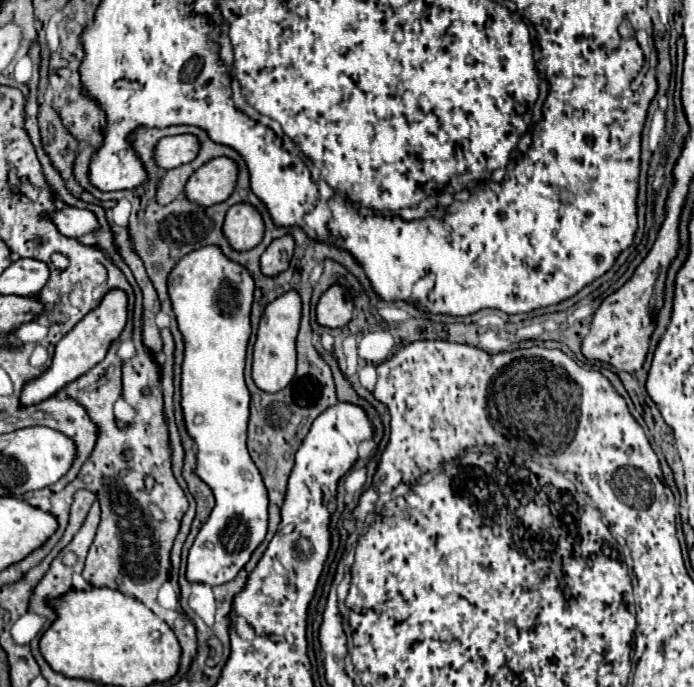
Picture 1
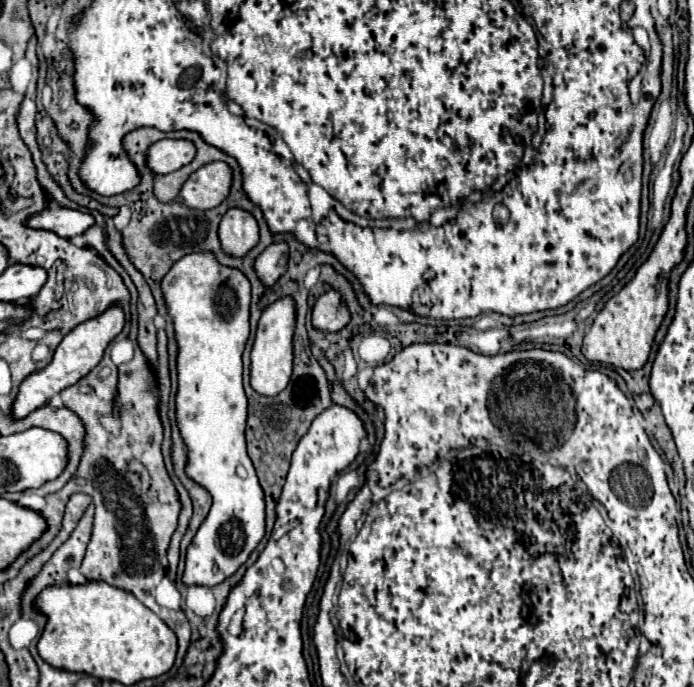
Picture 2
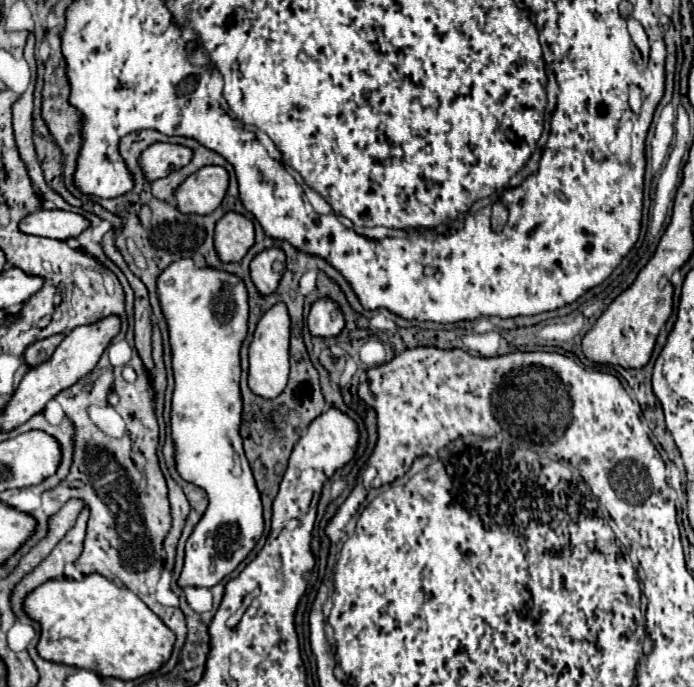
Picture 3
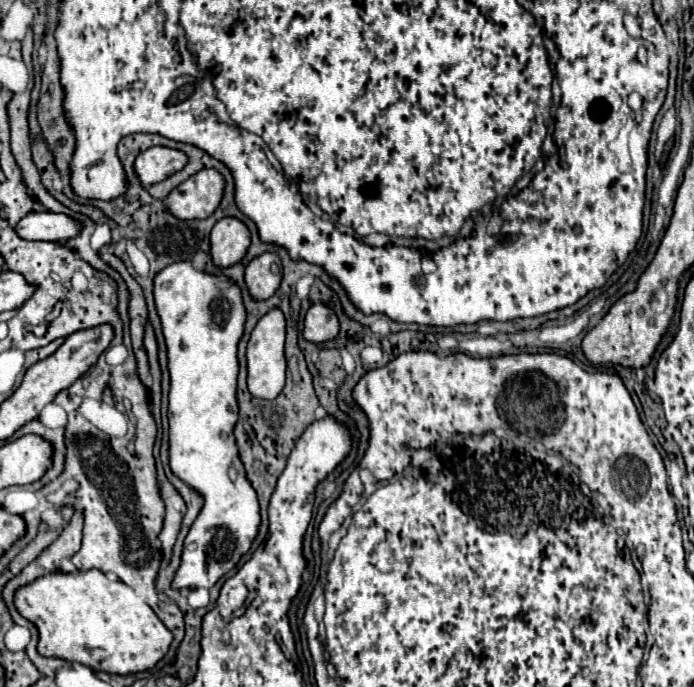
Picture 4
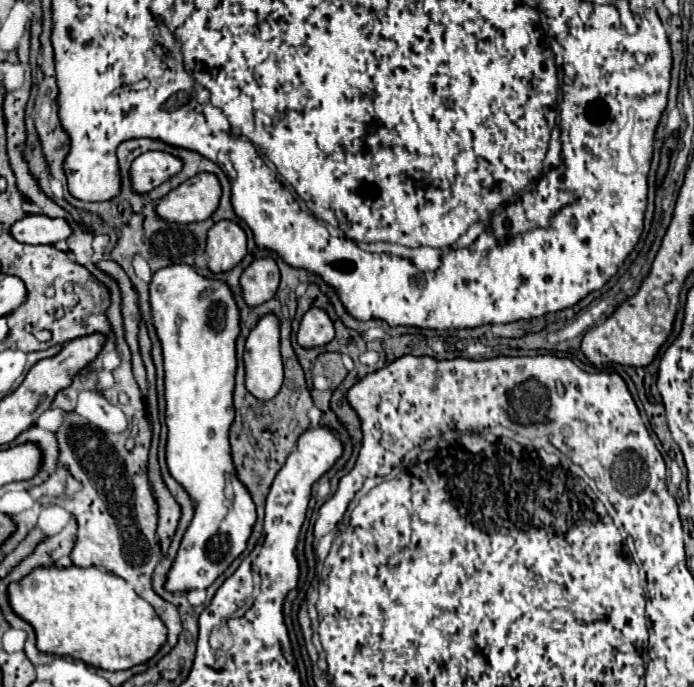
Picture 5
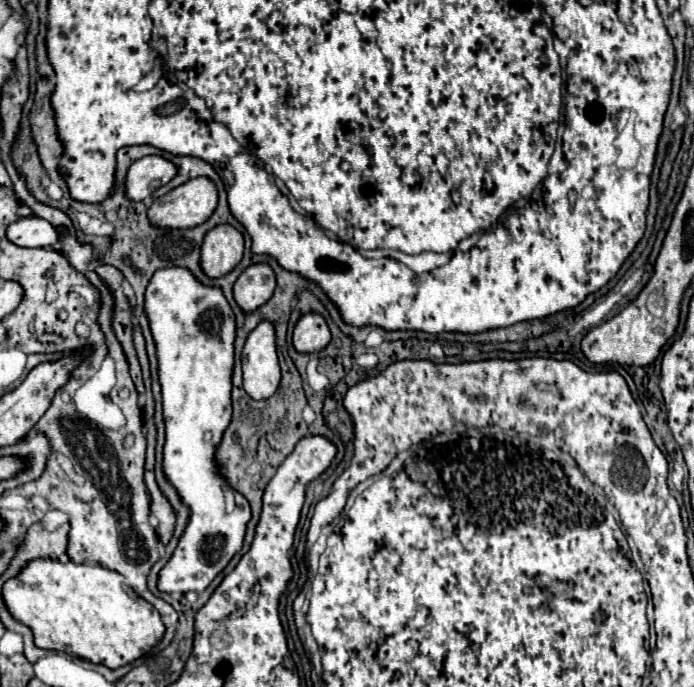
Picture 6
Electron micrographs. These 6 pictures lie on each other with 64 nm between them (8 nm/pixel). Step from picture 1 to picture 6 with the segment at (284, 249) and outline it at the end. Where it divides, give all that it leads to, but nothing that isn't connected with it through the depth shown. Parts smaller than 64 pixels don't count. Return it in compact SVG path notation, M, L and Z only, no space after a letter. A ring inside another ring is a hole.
M266 262L248 266L234 284L234 298L244 312L252 312L268 302L276 288L276 274Z

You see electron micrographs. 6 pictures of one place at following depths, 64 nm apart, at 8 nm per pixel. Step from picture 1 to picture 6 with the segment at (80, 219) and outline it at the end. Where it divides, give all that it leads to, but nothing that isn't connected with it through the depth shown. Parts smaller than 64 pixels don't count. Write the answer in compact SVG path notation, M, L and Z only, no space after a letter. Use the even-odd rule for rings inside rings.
M30 216L30 218L20 218L12 222L6 230L6 236L10 242L26 248L46 248L54 246L60 240L60 234L66 232L64 226L54 228L48 224L44 218Z

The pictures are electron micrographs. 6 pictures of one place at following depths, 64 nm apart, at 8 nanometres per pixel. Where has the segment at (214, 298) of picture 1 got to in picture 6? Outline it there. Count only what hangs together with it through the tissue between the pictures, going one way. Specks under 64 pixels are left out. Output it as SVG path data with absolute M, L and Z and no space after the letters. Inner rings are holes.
M172 266L156 270L146 288L146 316L150 320L150 330L156 342L158 366L160 366L160 386L164 404L164 424L166 424L166 444L164 444L164 474L178 490L180 498L190 508L190 522L172 554L168 564L162 568L158 578L158 590L162 592L202 592L210 582L226 568L236 552L242 550L246 536L246 526L252 518L248 500L236 492L218 470L216 448L224 430L232 418L232 368L234 368L234 338L236 320L234 312L218 286L204 286L198 282L188 268Z

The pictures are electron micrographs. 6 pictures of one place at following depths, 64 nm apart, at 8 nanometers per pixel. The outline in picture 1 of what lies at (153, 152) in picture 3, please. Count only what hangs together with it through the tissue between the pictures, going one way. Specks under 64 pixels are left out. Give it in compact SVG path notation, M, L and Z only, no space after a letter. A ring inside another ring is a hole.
M178 134L162 138L156 144L156 162L160 168L170 170L180 164L192 162L198 156L200 142L194 134Z

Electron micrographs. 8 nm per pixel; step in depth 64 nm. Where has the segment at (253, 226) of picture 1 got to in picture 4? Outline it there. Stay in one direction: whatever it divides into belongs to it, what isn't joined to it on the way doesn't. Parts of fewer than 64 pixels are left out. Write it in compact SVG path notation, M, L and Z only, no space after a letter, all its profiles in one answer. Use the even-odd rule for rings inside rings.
M226 216L224 220L218 220L216 226L212 228L210 244L214 264L232 266L244 258L250 246L250 230L242 220Z

